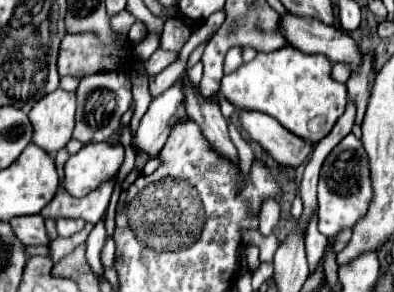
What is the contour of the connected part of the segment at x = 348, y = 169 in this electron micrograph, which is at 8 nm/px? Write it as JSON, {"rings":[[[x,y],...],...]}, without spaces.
{"rings":[[[348,134],[324,160],[320,182],[318,182],[318,230],[326,236],[340,234],[344,228],[354,228],[358,220],[366,216],[372,198],[370,182],[370,160],[368,154],[354,134]]]}

